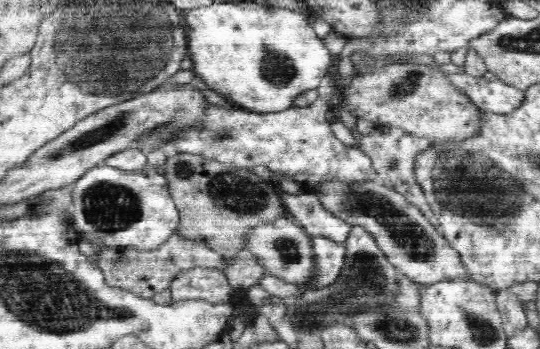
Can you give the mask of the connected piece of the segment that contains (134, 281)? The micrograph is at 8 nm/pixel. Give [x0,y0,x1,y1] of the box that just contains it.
[94,229,226,298]

